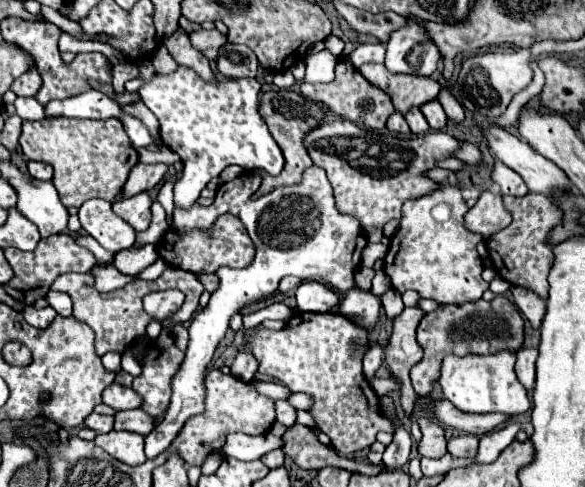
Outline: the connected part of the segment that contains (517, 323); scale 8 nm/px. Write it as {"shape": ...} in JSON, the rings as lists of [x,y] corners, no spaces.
{"shape":[[[496,296],[492,302],[484,302],[484,300],[478,300],[478,302],[470,302],[470,304],[464,304],[464,306],[444,306],[442,310],[436,310],[436,312],[430,312],[422,318],[420,326],[418,326],[418,344],[422,346],[424,350],[424,358],[412,366],[410,370],[410,380],[412,380],[412,386],[416,390],[418,396],[428,396],[430,390],[432,390],[432,382],[438,380],[440,376],[440,362],[444,358],[444,354],[488,354],[488,352],[496,352],[496,350],[520,350],[522,348],[522,342],[524,342],[524,318],[520,316],[518,308],[504,296]]]}

